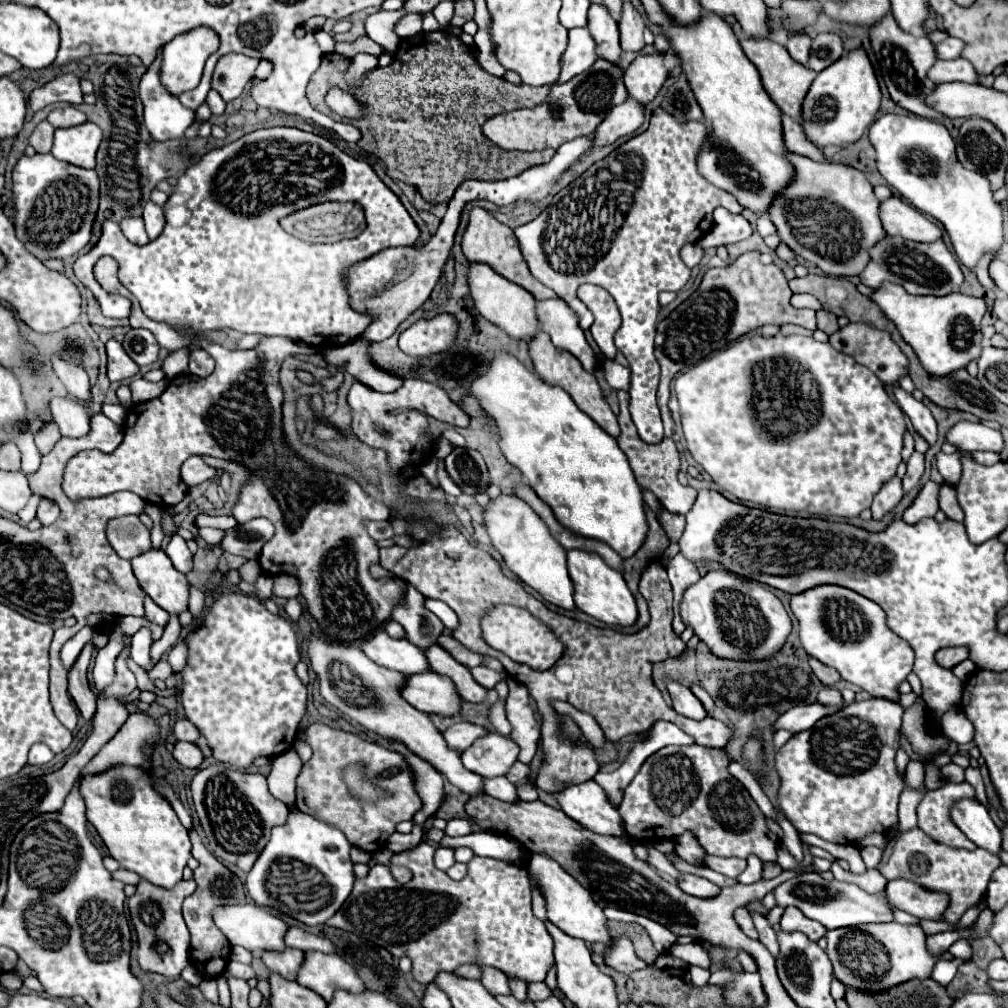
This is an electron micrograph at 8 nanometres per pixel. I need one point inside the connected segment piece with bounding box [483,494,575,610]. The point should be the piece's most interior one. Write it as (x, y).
(520, 536)

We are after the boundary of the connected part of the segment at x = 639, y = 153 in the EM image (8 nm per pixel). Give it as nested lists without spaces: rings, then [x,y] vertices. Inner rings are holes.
[[[655,108],[651,124],[643,134],[595,162],[567,188],[557,192],[535,220],[515,228],[531,274],[555,290],[577,312],[583,330],[589,330],[593,324],[593,314],[577,298],[581,284],[597,284],[617,302],[621,330],[615,332],[615,344],[631,368],[629,412],[639,438],[647,444],[663,440],[663,422],[655,400],[659,364],[653,356],[659,312],[657,294],[663,290],[679,292],[687,284],[691,272],[679,252],[685,244],[699,242],[709,232],[715,208],[721,206],[733,214],[745,210],[737,198],[709,184],[699,174],[697,156],[705,144],[705,136],[705,124],[681,124],[663,108]],[[591,172],[605,174],[605,192],[595,190],[595,186],[591,190]]]

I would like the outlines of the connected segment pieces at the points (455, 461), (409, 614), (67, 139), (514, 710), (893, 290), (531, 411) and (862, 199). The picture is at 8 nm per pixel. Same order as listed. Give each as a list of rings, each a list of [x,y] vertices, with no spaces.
[[[453,448],[453,452],[445,458],[445,468],[465,494],[475,496],[489,484],[487,466],[481,454],[471,448]]]
[[[405,584],[403,600],[391,612],[391,618],[405,628],[409,642],[417,644],[419,648],[435,644],[437,638],[443,634],[441,620],[431,614],[423,606],[423,602],[425,598],[421,596],[421,592],[417,592],[411,584]]]
[[[85,122],[81,126],[71,128],[59,128],[55,130],[51,154],[57,160],[81,168],[95,168],[95,154],[99,142],[101,142],[101,128],[93,122]]]
[[[513,678],[507,682],[509,698],[507,698],[507,718],[513,724],[511,738],[521,748],[519,760],[523,764],[531,764],[539,746],[541,726],[535,718],[535,710],[531,708],[528,688]]]
[[[883,284],[869,298],[881,308],[885,318],[897,326],[901,338],[915,350],[921,366],[929,374],[947,376],[979,358],[983,340],[979,324],[987,312],[981,298],[965,296],[961,292],[947,296],[911,296],[897,284]]]
[[[497,352],[487,372],[479,374],[469,384],[467,392],[481,402],[485,416],[497,424],[503,456],[509,460],[509,464],[521,470],[527,484],[551,506],[553,514],[565,528],[587,538],[597,538],[615,550],[623,550],[625,558],[639,550],[647,536],[641,486],[633,476],[625,454],[617,446],[617,440],[601,430],[585,412],[581,412],[569,394],[565,394],[559,386],[543,382],[507,352]]]
[[[791,152],[789,162],[795,168],[793,180],[777,194],[767,212],[779,238],[827,276],[857,276],[869,262],[867,248],[885,238],[873,186],[863,172],[843,164],[815,162]]]

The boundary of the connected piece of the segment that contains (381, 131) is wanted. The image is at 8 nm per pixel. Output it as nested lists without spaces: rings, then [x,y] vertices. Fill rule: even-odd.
[[[445,32],[417,34],[409,38],[407,44],[403,42],[397,48],[395,60],[391,66],[375,68],[373,72],[367,74],[365,84],[353,90],[353,96],[359,100],[359,104],[365,110],[361,118],[353,120],[353,124],[363,134],[363,138],[357,144],[361,150],[379,156],[385,162],[387,174],[393,180],[401,180],[405,184],[415,186],[427,202],[447,204],[463,180],[475,180],[475,178],[485,182],[507,180],[507,178],[519,176],[521,172],[533,166],[545,164],[553,158],[555,154],[553,150],[545,150],[545,152],[503,150],[499,146],[493,146],[481,132],[481,126],[485,124],[485,120],[489,120],[499,112],[533,108],[541,104],[547,98],[549,88],[551,86],[539,86],[539,88],[525,86],[525,84],[513,86],[503,78],[489,76],[479,68],[477,60],[471,58],[469,48],[465,48],[465,44],[453,34],[445,34]]]

